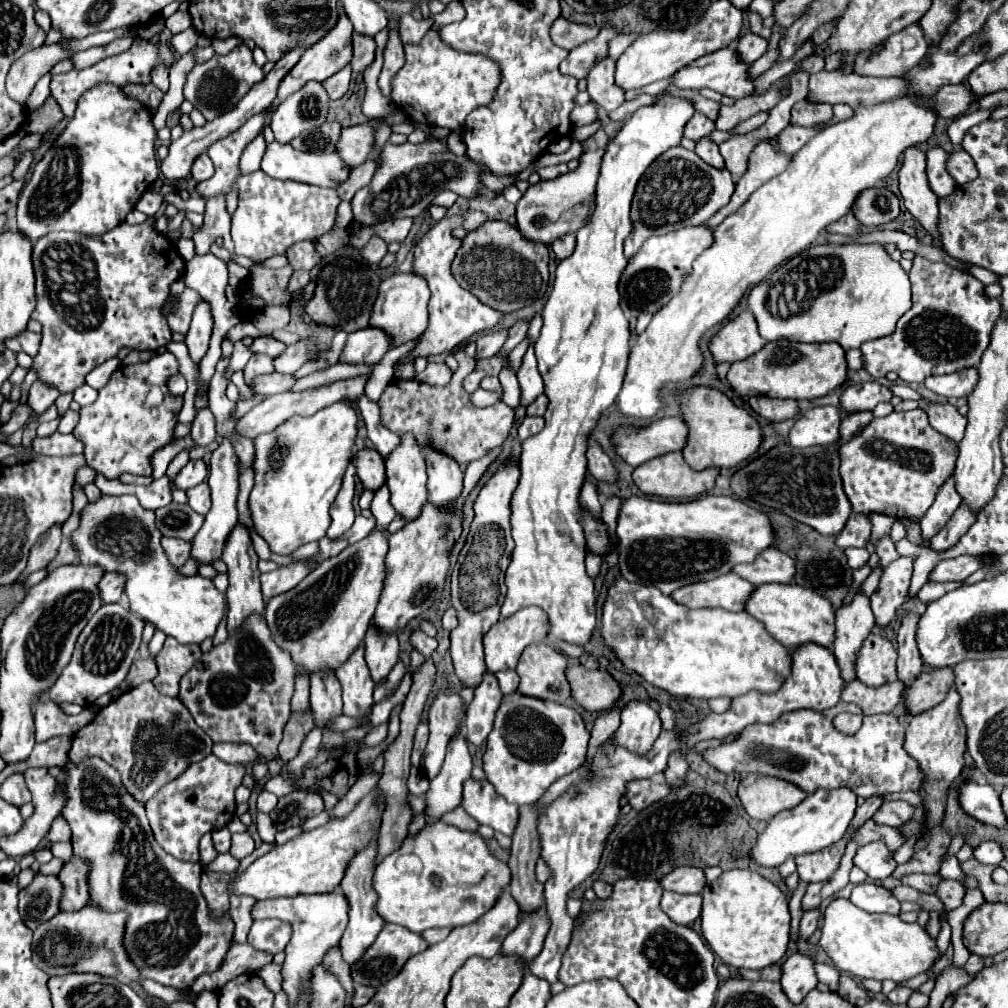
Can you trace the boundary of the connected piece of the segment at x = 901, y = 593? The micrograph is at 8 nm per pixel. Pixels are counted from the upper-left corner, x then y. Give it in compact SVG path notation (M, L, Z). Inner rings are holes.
M898 558L890 566L882 570L878 590L870 596L872 612L876 616L876 624L886 628L896 610L906 602L906 592L912 578L912 558Z

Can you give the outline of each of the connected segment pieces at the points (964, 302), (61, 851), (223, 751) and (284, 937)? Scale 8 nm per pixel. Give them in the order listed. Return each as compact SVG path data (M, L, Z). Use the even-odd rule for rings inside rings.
M922 256L914 258L910 282L912 282L912 308L898 320L896 330L884 338L870 340L860 346L866 362L866 372L874 378L882 378L894 370L904 382L924 382L932 374L952 374L962 368L978 366L982 352L988 348L994 320L1000 316L1002 310L1000 302L988 298L984 294L984 284L974 276L970 276L968 272L952 268L946 262L930 262Z
M56 842L52 844L51 851L54 857L63 860L64 865L70 860L73 854L71 842Z
M214 744L212 752L230 764L248 764L258 760L258 754L248 744Z
M268 918L268 920L256 920L250 928L248 934L248 944L254 950L260 952L268 952L268 954L278 954L286 948L288 940L292 936L292 928L286 922L280 922L276 918Z

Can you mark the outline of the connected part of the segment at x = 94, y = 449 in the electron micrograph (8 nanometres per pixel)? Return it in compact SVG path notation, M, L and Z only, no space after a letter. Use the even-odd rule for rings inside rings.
M164 352L156 358L152 358L150 362L140 362L140 364L132 364L132 366L120 366L108 380L108 384L104 388L98 390L98 398L94 404L84 406L80 410L80 422L74 428L74 436L84 444L84 456L90 468L94 468L96 472L104 474L106 478L118 478L124 472L130 474L142 474L142 476L152 476L152 468L150 468L150 460L154 456L156 450L160 450L162 446L166 446L172 440L172 430L176 426L178 420L178 412L182 408L182 396L172 396L166 390L166 380L178 372L178 360L174 354ZM152 386L158 386L164 394L160 404L148 406L148 392Z

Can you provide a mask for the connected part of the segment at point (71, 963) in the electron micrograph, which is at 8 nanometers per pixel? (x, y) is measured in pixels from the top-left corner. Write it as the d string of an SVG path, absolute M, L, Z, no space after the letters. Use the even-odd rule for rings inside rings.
M90 902L80 912L60 912L52 920L40 924L34 932L34 962L40 970L44 970L50 976L70 974L70 972L94 972L102 976L116 978L132 990L136 990L142 998L146 998L146 992L140 988L140 972L136 964L128 958L126 950L122 948L122 936L124 936L124 924L128 914L120 912L102 912L98 906L92 906Z

